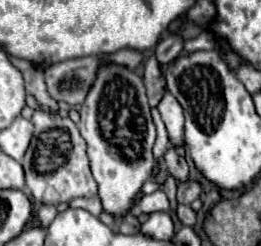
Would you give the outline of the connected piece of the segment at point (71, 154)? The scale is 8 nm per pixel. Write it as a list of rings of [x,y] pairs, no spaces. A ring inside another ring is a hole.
[[[34,111],[32,115],[34,135],[30,147],[22,159],[26,173],[26,185],[32,197],[44,205],[58,205],[74,197],[94,197],[98,185],[90,173],[90,161],[86,155],[86,141],[82,139],[78,127],[70,117],[60,117],[56,113]]]

